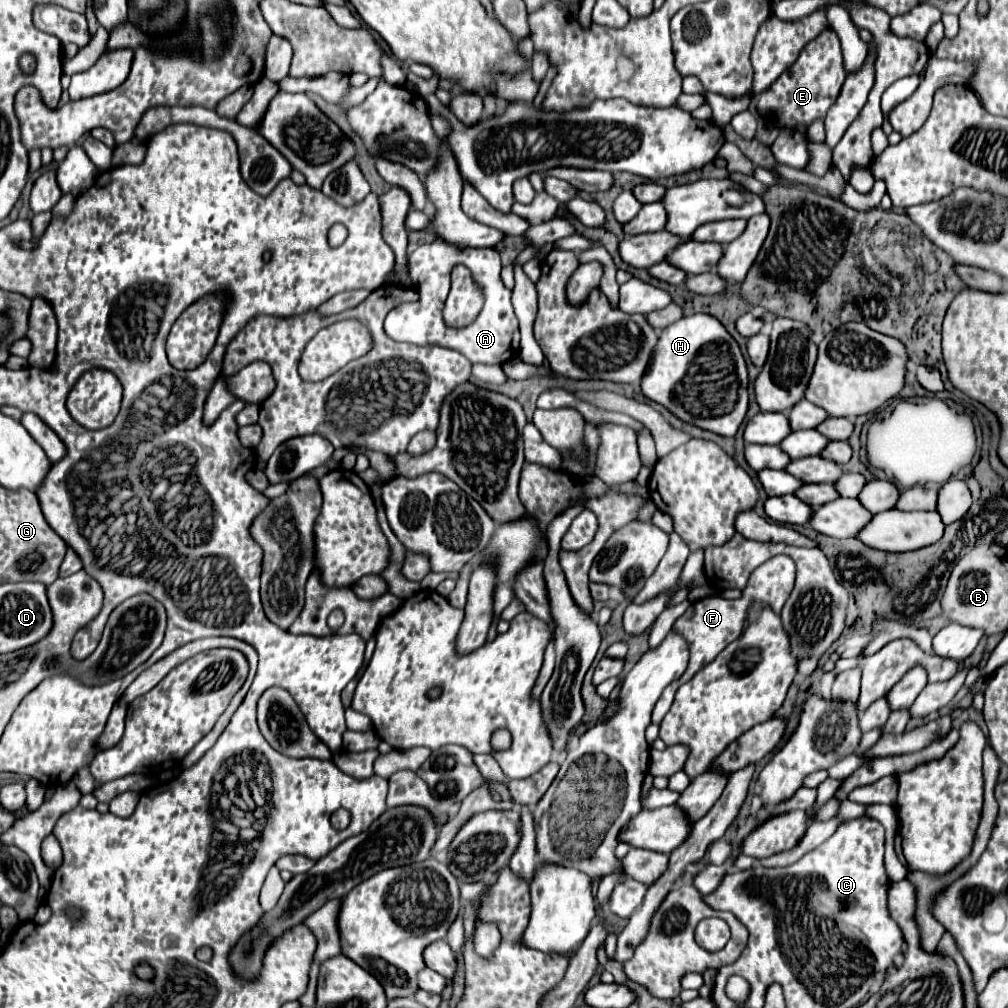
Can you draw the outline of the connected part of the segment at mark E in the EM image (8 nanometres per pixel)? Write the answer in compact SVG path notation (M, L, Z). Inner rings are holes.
M825 28L817 38L805 44L797 60L765 92L751 98L749 112L757 118L759 124L755 140L763 146L771 146L779 136L781 126L791 130L799 126L809 128L815 120L825 120L827 110L837 100L843 82L845 82L845 70L843 70L839 36L831 28ZM765 114L771 116L773 120L765 122Z

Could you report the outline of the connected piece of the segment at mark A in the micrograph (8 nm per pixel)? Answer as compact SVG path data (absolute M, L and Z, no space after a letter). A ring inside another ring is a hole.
M433 240L431 244L419 246L409 256L409 272L421 298L417 302L405 302L395 306L385 318L385 332L389 338L411 344L437 344L461 352L471 362L481 364L503 364L517 354L513 348L513 336L519 340L517 316L511 304L511 290L503 286L501 280L501 256L495 248L465 248L459 250L447 240ZM455 264L465 264L471 270L473 282L481 288L483 308L479 316L467 328L451 328L443 320L445 300L451 288L451 268Z

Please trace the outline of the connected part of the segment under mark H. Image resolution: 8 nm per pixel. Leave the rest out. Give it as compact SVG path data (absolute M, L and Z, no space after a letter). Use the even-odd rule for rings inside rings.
M703 312L685 316L659 334L653 362L649 364L649 370L641 382L641 390L649 400L663 404L681 420L697 424L721 436L735 436L739 430L749 410L747 386L747 362L739 344L717 318ZM693 366L697 366L697 376L703 382L697 382L693 378ZM695 384L703 388L695 388ZM683 386L689 386L689 396L681 394ZM697 390L703 390L703 394L697 396Z

